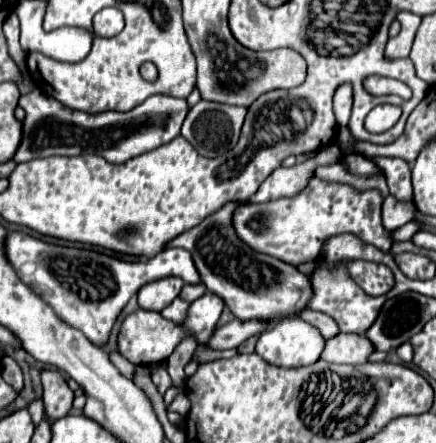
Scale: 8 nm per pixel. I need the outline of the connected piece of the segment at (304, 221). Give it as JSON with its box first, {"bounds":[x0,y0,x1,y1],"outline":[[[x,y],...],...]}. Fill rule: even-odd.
{"bounds":[232,178,392,266],"outline":[[[312,178],[306,190],[294,198],[280,198],[264,204],[240,204],[232,214],[232,226],[236,236],[240,236],[252,250],[298,266],[316,260],[316,256],[322,254],[326,240],[338,234],[354,234],[362,242],[388,252],[392,240],[390,232],[382,228],[380,206],[382,196],[376,190],[356,192],[346,184],[330,184]]]}

